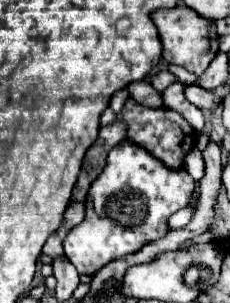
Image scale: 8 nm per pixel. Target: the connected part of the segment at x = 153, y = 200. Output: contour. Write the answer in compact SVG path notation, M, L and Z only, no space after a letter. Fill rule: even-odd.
M120 141L108 155L108 163L98 179L92 183L88 197L86 197L86 217L76 229L70 229L64 239L64 253L70 263L78 269L80 275L92 275L116 257L124 257L128 253L138 251L142 245L156 241L168 233L166 221L172 213L186 207L190 195L194 191L194 179L188 175L186 169L168 169L156 161L146 149L140 145L132 145L132 141Z

